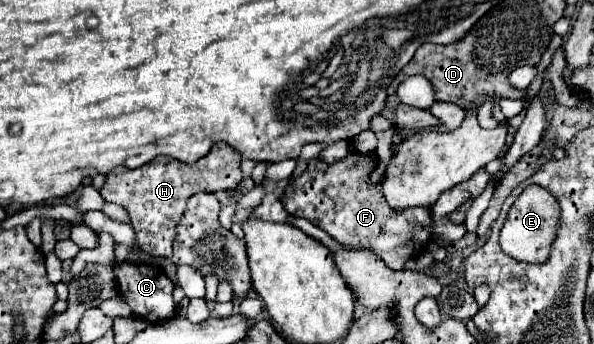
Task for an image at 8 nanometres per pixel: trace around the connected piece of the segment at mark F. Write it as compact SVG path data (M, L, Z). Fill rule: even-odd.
M353 153L333 165L311 159L303 175L287 185L283 207L289 215L309 219L313 225L327 231L339 245L345 245L347 249L369 249L389 269L399 271L405 261L427 251L433 219L431 211L425 207L413 207L405 213L389 209L381 193L381 183L367 183L373 165L373 153Z

